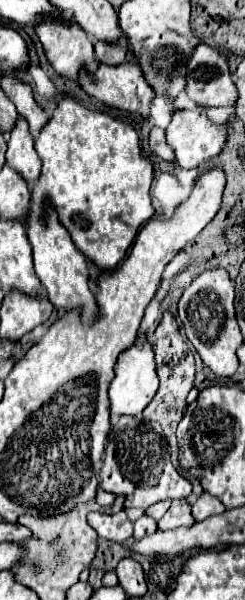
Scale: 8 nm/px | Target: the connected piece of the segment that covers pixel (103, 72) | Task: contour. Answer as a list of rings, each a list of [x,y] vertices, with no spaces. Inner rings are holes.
[[[100,64],[94,78],[80,74],[80,86],[100,102],[142,116],[148,120],[150,104],[154,100],[154,90],[144,80],[136,64],[118,64],[116,68],[106,68]]]

